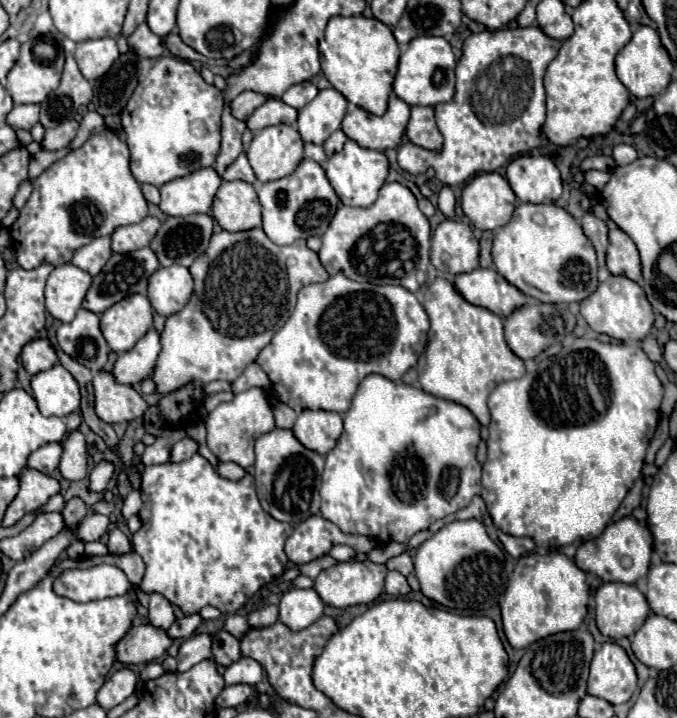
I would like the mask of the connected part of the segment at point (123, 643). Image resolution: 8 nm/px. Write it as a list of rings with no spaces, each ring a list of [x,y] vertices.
[[[150,623],[132,627],[116,645],[116,657],[122,663],[148,663],[154,659],[160,659],[168,647],[172,645],[172,639],[168,637],[166,629],[154,627]]]

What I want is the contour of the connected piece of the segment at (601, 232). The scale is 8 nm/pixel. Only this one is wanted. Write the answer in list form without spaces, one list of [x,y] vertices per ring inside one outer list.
[[[586,213],[580,221],[584,235],[592,241],[594,249],[596,249],[596,257],[598,257],[598,265],[604,267],[604,259],[606,259],[606,247],[608,247],[608,225],[604,221],[600,221],[598,217],[594,217],[592,213]]]

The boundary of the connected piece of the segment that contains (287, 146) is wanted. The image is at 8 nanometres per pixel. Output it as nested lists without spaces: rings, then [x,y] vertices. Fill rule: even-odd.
[[[272,125],[258,131],[246,151],[258,181],[274,181],[290,175],[304,159],[300,133],[290,125]]]

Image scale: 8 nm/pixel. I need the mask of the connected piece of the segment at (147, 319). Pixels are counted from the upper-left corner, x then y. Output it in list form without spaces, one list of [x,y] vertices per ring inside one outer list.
[[[132,295],[106,309],[100,317],[100,329],[110,349],[126,353],[152,327],[154,309],[146,295]]]

